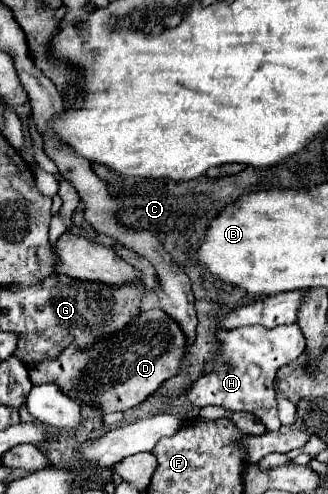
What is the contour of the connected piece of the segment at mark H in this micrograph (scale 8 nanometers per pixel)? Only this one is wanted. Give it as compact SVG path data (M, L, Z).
M297 323L293 325L279 325L275 329L265 329L261 325L249 325L249 327L237 327L231 331L221 331L217 333L217 359L215 367L209 375L203 375L193 383L193 387L187 391L189 401L197 407L203 409L207 405L219 405L229 411L247 411L253 415L261 415L261 411L267 411L269 407L275 407L277 411L277 401L275 401L275 373L279 367L295 361L301 355L301 329Z

